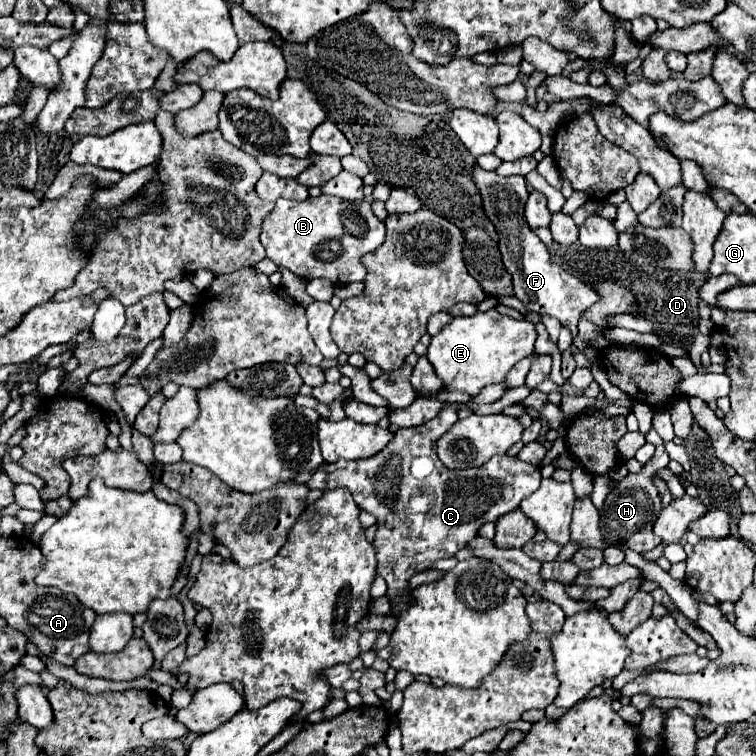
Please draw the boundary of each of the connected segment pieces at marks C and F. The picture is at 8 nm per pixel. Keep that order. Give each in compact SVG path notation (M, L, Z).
M452 406L442 408L442 412L432 418L430 422L416 426L412 430L398 430L394 438L388 442L384 450L370 458L362 460L336 460L332 464L326 464L314 472L314 476L306 482L308 490L328 490L328 488L338 488L346 486L350 488L354 502L372 514L376 518L376 536L374 536L374 550L376 550L376 560L378 560L378 574L386 580L388 592L386 596L390 598L390 606L394 614L402 614L412 608L412 590L408 588L408 582L414 574L424 572L434 566L440 558L450 558L456 556L458 550L466 548L476 536L482 524L486 522L496 522L500 516L518 510L520 502L532 494L540 486L540 468L520 462L518 458L510 456L494 456L490 458L484 466L478 468L466 468L466 470L450 470L446 468L438 454L436 454L436 440L452 428L452 424L458 420L458 410Z
M478 164L472 166L472 180L482 196L484 214L494 224L498 236L500 236L500 252L502 262L506 270L512 276L514 282L514 294L516 298L536 314L550 314L558 318L562 324L566 324L572 332L576 332L576 324L582 316L582 312L596 302L602 300L600 292L582 282L580 278L568 274L564 268L552 262L552 256L548 248L542 244L542 240L528 228L528 222L524 218L524 206L528 200L528 184L524 176L500 176L496 172L488 172L480 168Z

